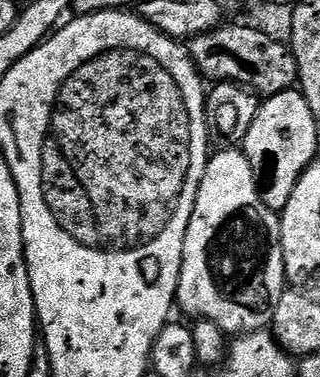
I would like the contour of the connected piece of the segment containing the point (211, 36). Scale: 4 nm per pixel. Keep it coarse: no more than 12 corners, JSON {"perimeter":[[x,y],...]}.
{"perimeter":[[254,26],[189,39],[203,79],[263,99],[298,85],[285,41]]}

